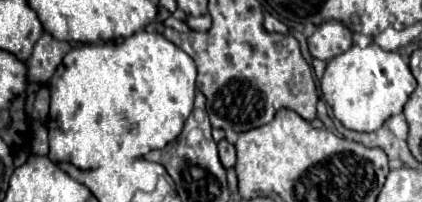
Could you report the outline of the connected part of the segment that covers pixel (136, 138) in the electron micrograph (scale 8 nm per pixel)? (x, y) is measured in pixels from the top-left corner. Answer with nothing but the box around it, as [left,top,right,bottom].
[50,31,196,169]

